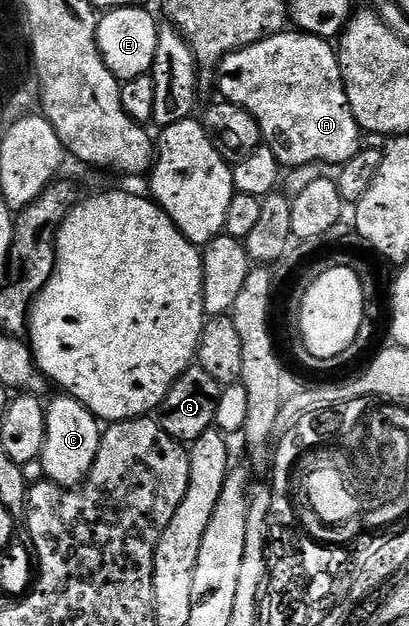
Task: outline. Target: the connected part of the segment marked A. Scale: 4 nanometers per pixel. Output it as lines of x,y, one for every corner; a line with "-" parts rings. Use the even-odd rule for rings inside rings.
284,30
275,36
265,37
261,42
250,44
247,48
239,48
236,52
226,53
226,55
218,61
217,67
219,67
219,92
223,95
220,97
222,97
226,103
241,106
246,112
253,114
253,118
259,124
259,129
261,130
264,141
271,147
273,154
279,159
279,163
284,169
290,170
297,166
305,166
306,164
322,164
324,166
335,164
334,166
342,166
346,160
353,158
359,153
361,147
361,141
359,141
361,129
354,118
353,110
350,109
346,91
343,89
339,53
326,39
307,35
306,32
300,30

